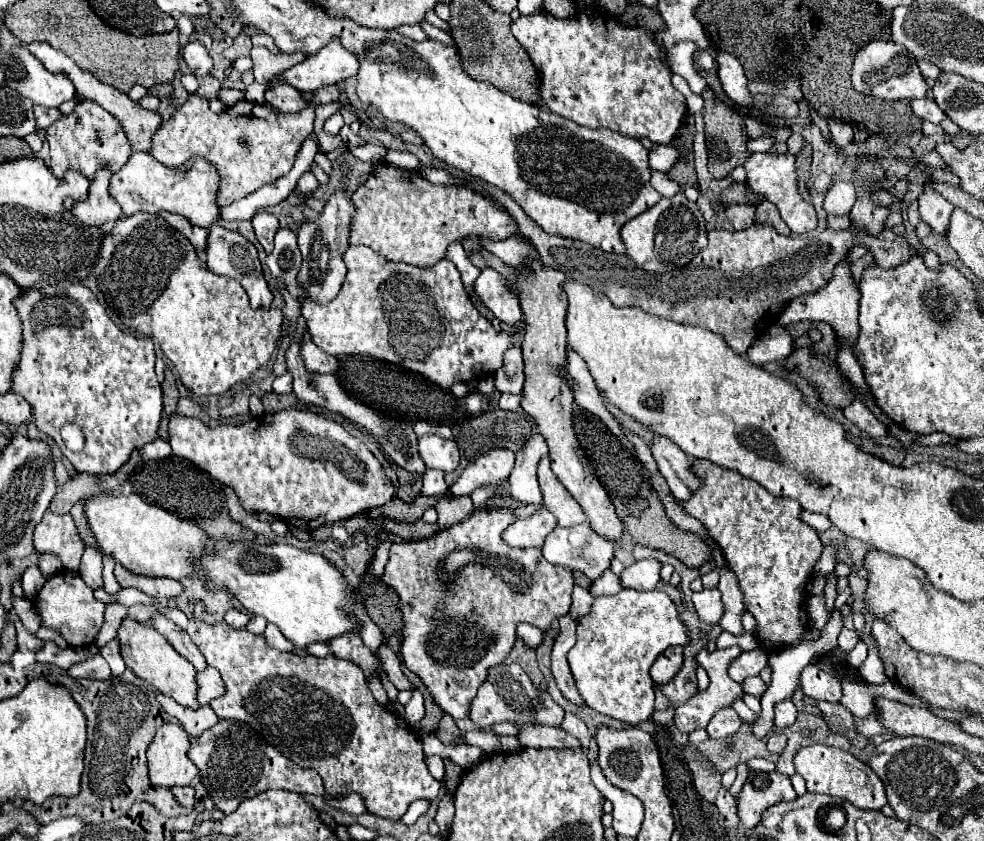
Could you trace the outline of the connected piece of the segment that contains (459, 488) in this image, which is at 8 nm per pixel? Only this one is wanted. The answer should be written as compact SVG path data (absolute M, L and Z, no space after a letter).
M494 448L470 464L462 476L450 486L452 496L470 496L480 486L500 486L508 480L514 468L514 454L504 448Z

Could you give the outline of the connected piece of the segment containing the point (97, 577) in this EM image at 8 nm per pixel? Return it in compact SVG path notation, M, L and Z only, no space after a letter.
M86 548L78 574L90 588L100 588L102 586L102 554L98 550Z

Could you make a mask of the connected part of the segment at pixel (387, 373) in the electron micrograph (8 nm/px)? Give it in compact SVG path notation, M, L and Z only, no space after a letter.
M350 246L344 254L344 264L348 274L334 300L328 304L314 304L306 300L302 306L302 316L308 332L312 334L312 342L326 354L340 360L336 376L342 388L372 410L398 414L412 422L424 420L438 426L454 426L458 420L470 418L472 414L466 408L456 406L450 386L454 382L472 382L482 374L496 372L502 366L502 354L508 350L512 334L496 332L492 324L480 316L464 292L460 272L454 262L440 260L432 268L420 268L384 260L366 246Z

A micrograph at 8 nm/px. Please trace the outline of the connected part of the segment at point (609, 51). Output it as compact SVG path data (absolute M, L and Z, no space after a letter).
M542 10L538 16L520 16L512 24L512 34L530 54L530 60L540 74L540 96L552 112L580 126L604 126L636 140L648 138L654 144L672 142L682 124L686 100L670 84L670 66L666 52L652 42L652 32L622 26L614 16L608 14L606 20L592 19L587 13L569 19L557 19L550 12Z

